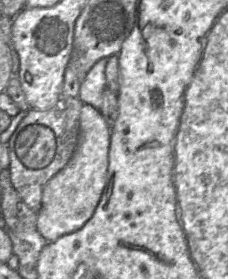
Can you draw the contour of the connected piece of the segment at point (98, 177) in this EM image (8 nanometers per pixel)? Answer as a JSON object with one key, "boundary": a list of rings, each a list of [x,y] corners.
{"boundary":[[[83,104],[75,153],[69,163],[46,184],[42,206],[37,214],[37,231],[47,242],[81,229],[92,217],[107,184],[110,138],[111,128],[101,112]]]}

